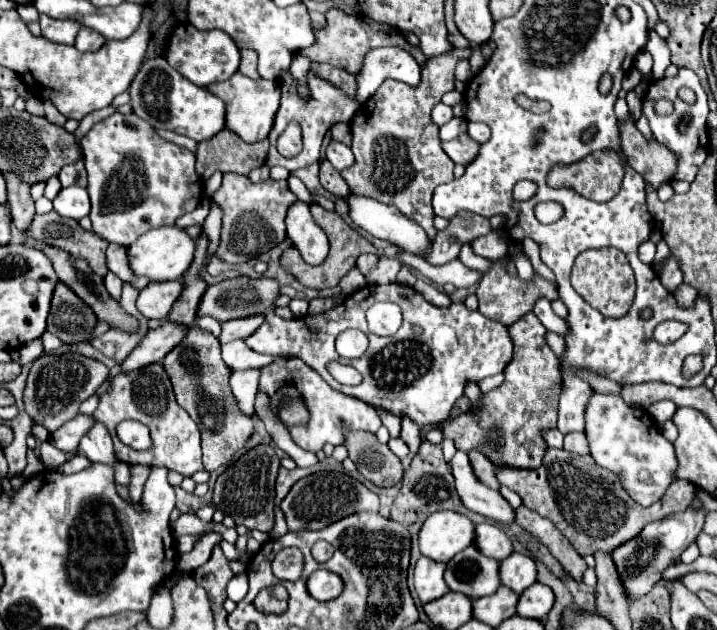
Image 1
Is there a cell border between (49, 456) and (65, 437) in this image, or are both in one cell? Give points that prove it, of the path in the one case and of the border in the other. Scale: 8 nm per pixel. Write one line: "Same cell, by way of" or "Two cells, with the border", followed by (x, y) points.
Two cells, with the border (49, 440), (56, 448), (58, 448), (58, 450), (61, 450), (62, 452), (79, 452)

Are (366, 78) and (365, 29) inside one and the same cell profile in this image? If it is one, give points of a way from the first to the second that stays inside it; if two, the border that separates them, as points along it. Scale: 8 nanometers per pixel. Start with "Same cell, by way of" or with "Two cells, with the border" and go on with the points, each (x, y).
Two cells, with the border (355, 75), (360, 71), (360, 68), (362, 67), (364, 56), (375, 47), (403, 48), (404, 50), (407, 50), (414, 56), (415, 60), (421, 67)

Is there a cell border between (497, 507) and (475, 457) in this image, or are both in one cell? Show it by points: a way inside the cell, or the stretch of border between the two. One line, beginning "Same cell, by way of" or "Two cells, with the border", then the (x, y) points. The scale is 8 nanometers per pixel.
Two cells, with the border (468, 453), (469, 461), (472, 470), (476, 475), (476, 478), (480, 482), (482, 482), (482, 484), (488, 485), (488, 488), (499, 490)

